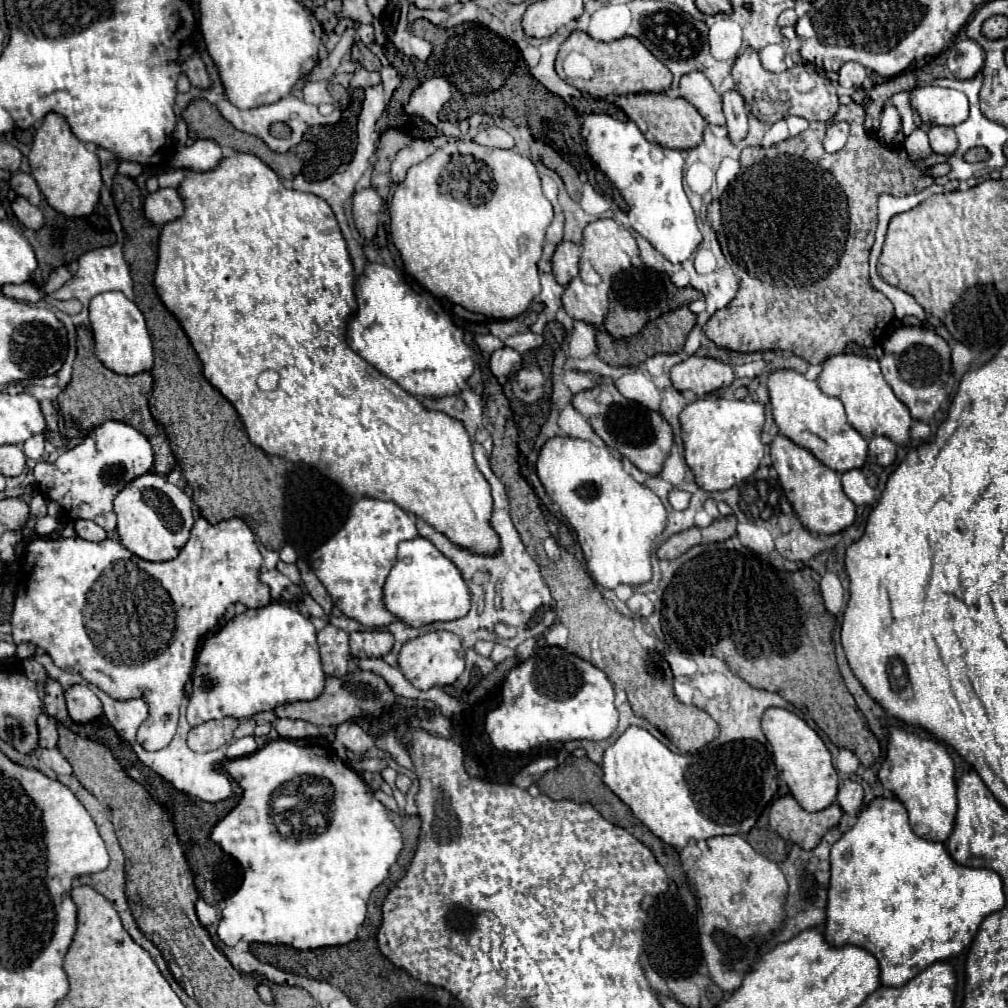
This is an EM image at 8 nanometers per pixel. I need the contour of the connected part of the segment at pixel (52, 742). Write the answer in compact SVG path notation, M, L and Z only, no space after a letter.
M45 712L37 720L39 726L39 746L41 748L55 748L57 746L57 726L55 720L49 718Z

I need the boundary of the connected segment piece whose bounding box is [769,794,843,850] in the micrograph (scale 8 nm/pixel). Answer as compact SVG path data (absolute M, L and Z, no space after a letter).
M789 794L777 798L769 812L769 824L781 838L795 842L803 850L813 850L817 842L827 834L829 828L837 826L843 816L843 810L837 802L821 812L807 812L803 810L797 800Z

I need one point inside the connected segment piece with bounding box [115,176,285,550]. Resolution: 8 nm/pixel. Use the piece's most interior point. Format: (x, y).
(231, 478)

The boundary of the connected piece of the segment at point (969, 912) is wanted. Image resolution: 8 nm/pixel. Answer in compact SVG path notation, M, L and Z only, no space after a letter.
M875 798L871 800L871 804L861 810L861 814L857 816L857 822L853 828L849 828L831 848L831 884L829 884L829 902L827 902L827 928L825 928L825 938L829 944L833 946L861 946L865 950L869 950L877 960L879 960L879 968L881 968L881 982L885 986L901 986L901 982L909 982L909 978L915 978L921 970L925 970L925 966L931 966L933 962L941 962L941 960L949 960L957 954L961 954L965 948L971 946L979 924L993 912L1001 910L1005 906L1005 894L1003 894L1003 882L999 878L999 874L995 870L985 870L985 868L967 868L957 864L943 842L933 842L927 838L917 836L907 820L907 810L905 806L897 800L897 798Z

